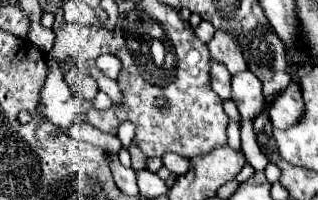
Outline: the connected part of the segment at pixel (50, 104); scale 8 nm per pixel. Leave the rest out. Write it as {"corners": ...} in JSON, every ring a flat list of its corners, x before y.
{"corners":[[47,60,47,80,45,88,41,92,41,112,43,116,61,128,71,128,77,120,77,112,81,104,73,98,73,92,69,90,63,70,55,60]]}

